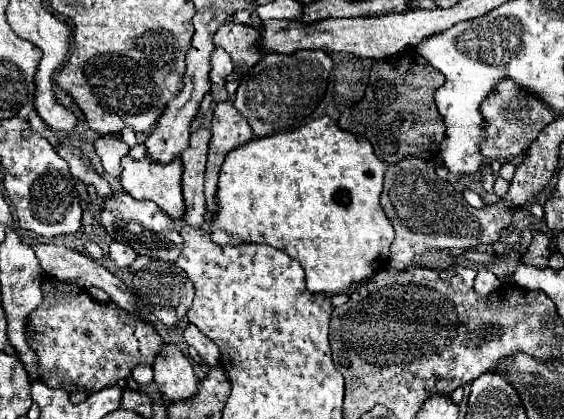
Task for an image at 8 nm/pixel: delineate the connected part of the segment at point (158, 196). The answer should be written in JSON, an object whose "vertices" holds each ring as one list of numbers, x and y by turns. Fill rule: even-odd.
{"vertices":[[124,156,122,160,122,174,120,174,120,184,122,188,134,196,136,200,152,200,156,206,160,206,172,220,180,220,184,216,184,198,182,198,182,162,180,158,168,162,168,164,156,164,152,156,144,156,140,160,134,160,130,156]]}

